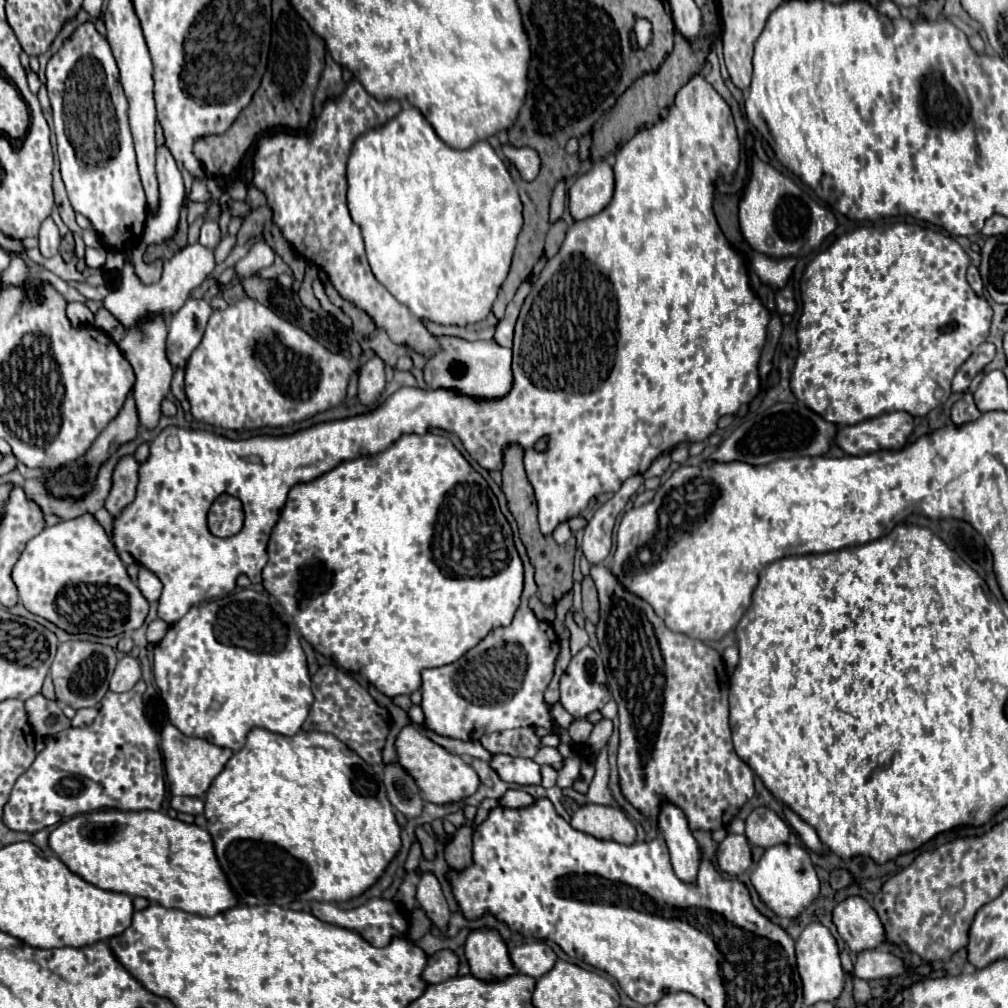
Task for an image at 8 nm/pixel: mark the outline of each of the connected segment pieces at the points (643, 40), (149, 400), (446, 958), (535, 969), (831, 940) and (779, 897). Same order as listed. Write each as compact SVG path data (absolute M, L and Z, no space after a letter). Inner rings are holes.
M636 18L634 32L636 32L638 46L640 48L648 48L650 42L652 42L652 26L650 26L650 22L646 18Z
M150 318L144 322L144 326L136 326L136 330L128 330L124 338L118 342L122 354L126 360L132 364L136 372L136 382L134 382L134 400L136 400L136 410L138 410L138 420L140 426L146 430L154 430L158 420L160 420L160 402L166 398L170 392L170 380L172 380L172 366L166 358L164 342L166 342L166 322L162 318Z
M440 950L428 958L428 966L422 972L422 978L428 984L444 982L458 974L458 956L452 950Z
M528 942L510 952L510 958L518 972L540 978L540 974L546 974L556 964L558 956L546 942Z
M812 922L804 928L800 938L796 940L796 962L798 962L798 972L804 986L806 1004L816 1004L820 1000L836 1000L840 996L844 988L844 970L840 964L840 950L838 950L836 938L824 924Z
M778 844L764 852L756 868L752 870L752 884L758 890L760 898L778 914L786 918L798 916L820 892L820 882L810 862L810 856L804 848L796 844Z

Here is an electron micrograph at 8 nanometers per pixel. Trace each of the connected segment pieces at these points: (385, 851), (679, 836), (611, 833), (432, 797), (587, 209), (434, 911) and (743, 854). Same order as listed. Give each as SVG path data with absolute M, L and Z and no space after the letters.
M254 728L248 734L246 746L228 760L224 770L216 776L210 790L206 792L204 816L208 820L206 828L212 836L220 868L222 868L224 876L228 878L230 888L238 896L238 902L246 904L246 906L276 904L280 908L288 908L290 902L294 902L294 900L300 900L300 902L314 902L314 900L316 902L348 902L348 900L364 894L370 886L374 886L378 882L378 878L384 874L386 866L392 862L392 858L402 848L400 826L396 822L392 804L386 798L386 790L384 790L384 784L382 784L378 772L372 766L368 766L356 752L348 750L348 746L344 746L344 742L340 742L336 736L324 734L324 732L298 732L296 736L288 738L288 736L268 732L264 728Z
M664 802L658 810L656 830L666 840L676 876L684 882L694 882L700 864L700 848L692 836L684 810L672 802Z
M582 804L570 822L576 830L592 834L594 838L614 840L620 844L632 844L636 840L636 828L626 818L620 808L600 806L600 804Z
M414 726L402 728L402 732L396 738L396 752L398 752L400 764L416 778L416 784L420 786L420 790L428 802L434 802L434 804L462 802L462 800L470 798L480 786L478 774L462 756L452 754L450 750L432 742L424 732L420 732Z
M604 160L594 162L590 172L580 176L568 190L570 196L568 208L572 218L586 220L598 214L612 200L612 192L614 192L614 176L610 164Z
M424 872L424 874L420 876L416 900L418 900L420 908L428 914L428 918L430 918L440 930L446 930L448 918L450 918L450 908L448 908L448 904L446 904L446 898L444 898L444 894L442 894L442 886L440 886L438 878L434 876L434 872Z
M728 834L718 846L718 864L724 872L736 876L752 866L752 852L746 836Z

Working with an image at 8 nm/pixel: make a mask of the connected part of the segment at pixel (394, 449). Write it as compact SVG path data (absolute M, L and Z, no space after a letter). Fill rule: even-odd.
M430 432L424 436L404 434L380 454L342 462L340 466L318 476L312 482L296 484L290 490L280 520L272 530L268 556L268 564L262 572L262 584L266 592L274 596L282 604L282 608L294 618L300 634L314 646L314 650L332 658L338 666L350 672L364 674L370 684L374 684L382 694L390 698L400 694L412 694L420 688L420 672L424 668L452 664L462 658L470 648L474 648L482 638L486 638L490 630L498 626L508 626L520 606L520 594L524 586L524 566L514 546L512 528L500 512L498 500L488 482L468 464L468 460L456 450L456 446L448 438Z

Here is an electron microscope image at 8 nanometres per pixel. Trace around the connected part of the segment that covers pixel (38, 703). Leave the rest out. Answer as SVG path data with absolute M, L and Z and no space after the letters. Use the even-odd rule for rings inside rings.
M42 694L26 700L26 716L37 736L48 737L70 728L70 720L64 716L60 704Z

